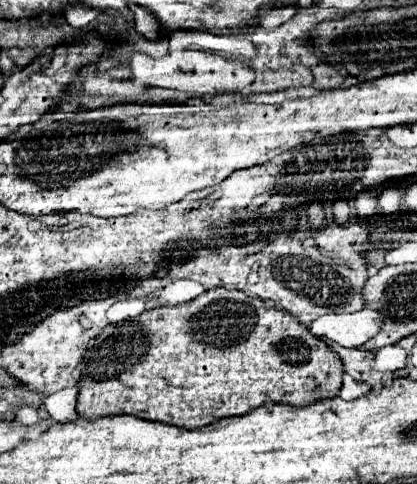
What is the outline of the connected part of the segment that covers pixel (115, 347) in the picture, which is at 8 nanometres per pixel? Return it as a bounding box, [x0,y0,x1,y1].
[76,287,344,429]

